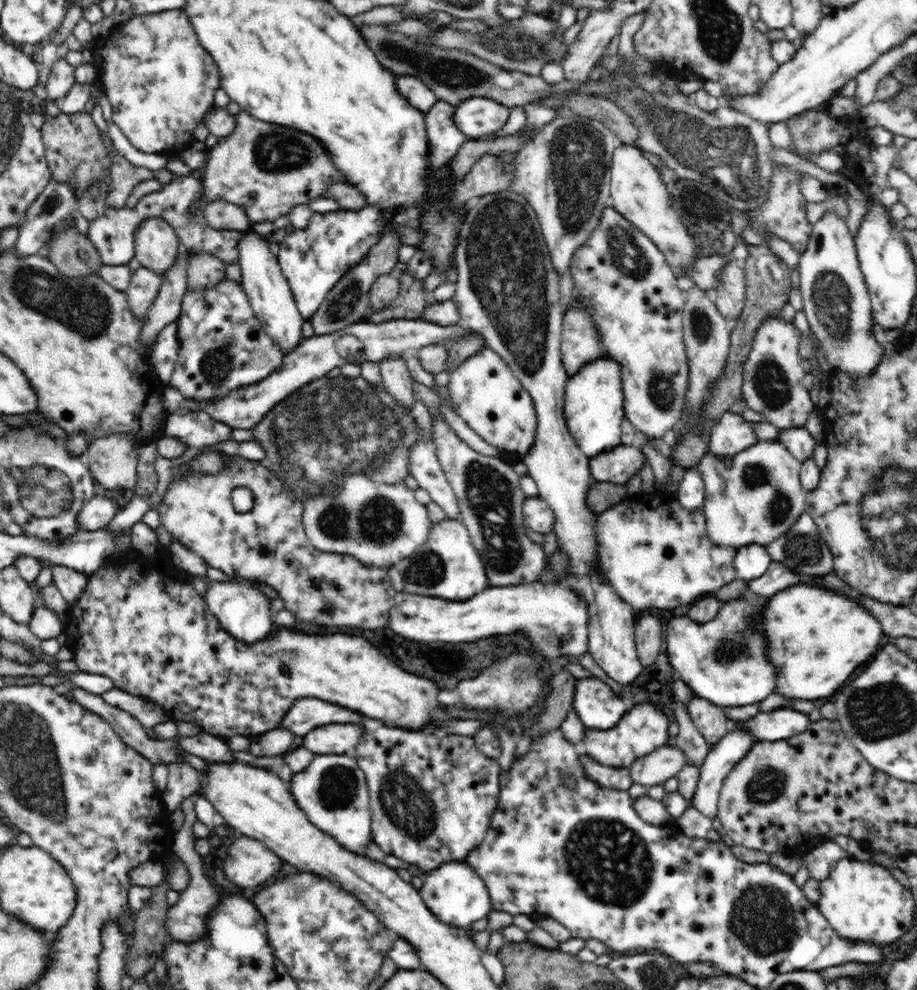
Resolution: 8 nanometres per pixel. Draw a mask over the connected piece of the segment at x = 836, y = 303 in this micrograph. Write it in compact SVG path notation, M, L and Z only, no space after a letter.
M827 211L812 224L812 234L806 250L799 256L797 269L800 272L803 311L831 371L847 372L851 380L874 372L882 362L884 347L873 334L870 294L859 268L854 236L847 221Z

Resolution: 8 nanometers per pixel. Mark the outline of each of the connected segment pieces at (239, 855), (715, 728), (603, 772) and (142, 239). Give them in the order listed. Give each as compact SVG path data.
M242 835L234 839L223 862L224 873L240 891L260 888L282 870L283 858L262 841Z
M696 694L690 698L690 702L685 707L694 726L710 747L716 745L726 733L735 728L735 724L725 715L723 707L716 706Z
M581 751L580 765L584 767L588 779L592 779L604 788L612 788L620 791L627 791L632 787L632 779L630 779L630 769L624 767L606 767Z
M146 218L134 234L135 257L140 265L162 276L175 266L180 242L174 228L161 218Z

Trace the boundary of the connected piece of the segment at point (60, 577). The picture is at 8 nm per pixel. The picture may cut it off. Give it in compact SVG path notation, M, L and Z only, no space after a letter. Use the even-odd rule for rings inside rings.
M40 560L40 567L42 569L51 567L52 582L56 584L56 588L68 604L73 605L82 596L88 580L88 576L84 573L66 566L52 564L47 560Z

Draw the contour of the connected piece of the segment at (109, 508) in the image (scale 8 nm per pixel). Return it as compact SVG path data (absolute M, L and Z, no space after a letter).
M108 493L95 495L81 508L77 523L82 531L100 530L105 528L120 509L121 505Z

